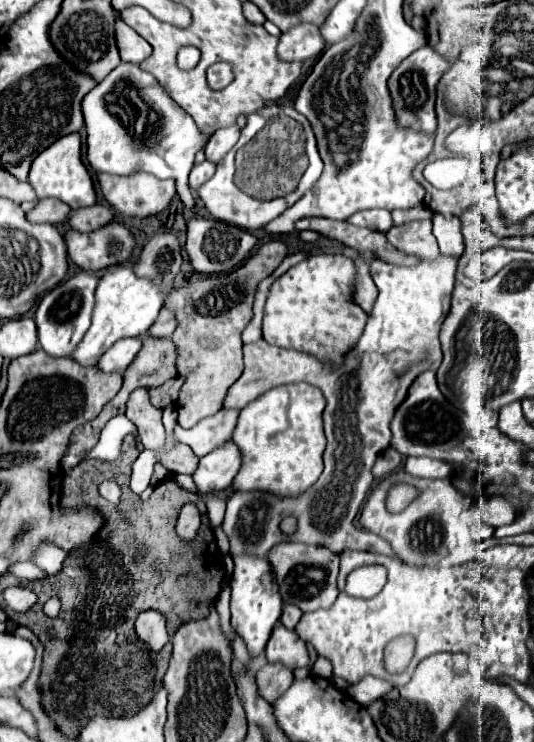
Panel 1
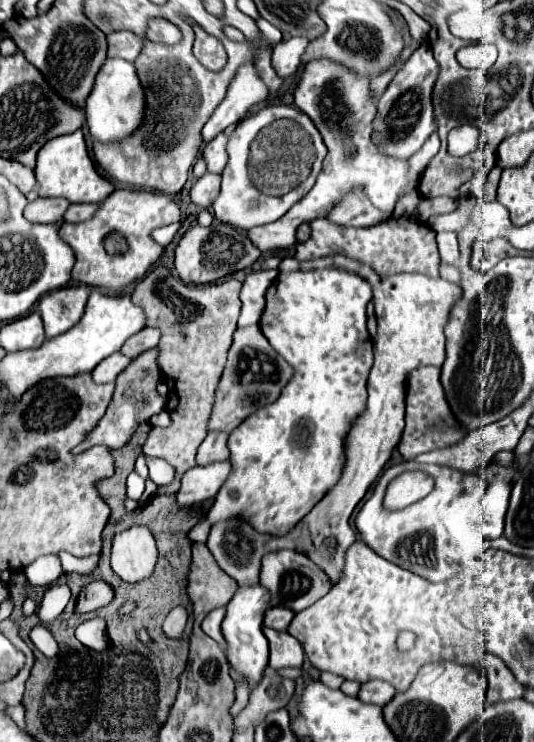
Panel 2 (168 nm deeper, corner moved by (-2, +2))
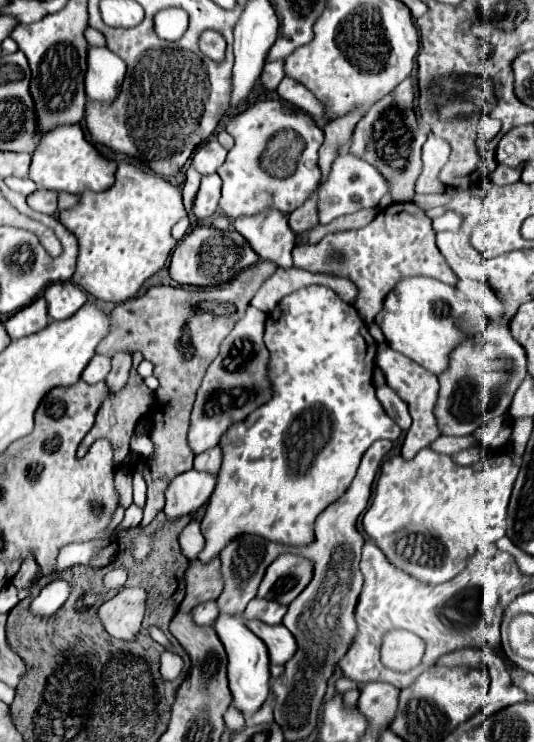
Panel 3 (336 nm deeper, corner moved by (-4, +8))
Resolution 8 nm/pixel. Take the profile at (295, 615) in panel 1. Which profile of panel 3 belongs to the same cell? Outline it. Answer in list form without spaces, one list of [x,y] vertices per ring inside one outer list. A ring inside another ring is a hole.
[[[254,598],[250,600],[246,612],[244,612],[244,620],[262,620],[266,624],[280,624],[284,614],[286,614],[286,606],[278,604],[276,600],[262,600],[262,598]]]

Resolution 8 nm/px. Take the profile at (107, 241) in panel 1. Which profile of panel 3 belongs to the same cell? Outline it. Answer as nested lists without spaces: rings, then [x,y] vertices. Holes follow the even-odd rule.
[[[121,161],[112,188],[108,188],[106,192],[82,192],[76,206],[60,212],[60,222],[78,240],[78,258],[72,282],[104,302],[120,304],[134,298],[142,284],[166,264],[168,256],[176,246],[176,240],[170,234],[172,226],[184,216],[186,210],[182,206],[182,196],[174,184],[146,168],[143,170],[140,163]]]

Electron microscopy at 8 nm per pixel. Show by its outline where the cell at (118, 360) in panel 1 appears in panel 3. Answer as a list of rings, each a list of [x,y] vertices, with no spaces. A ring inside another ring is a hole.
[[[96,354],[94,360],[90,360],[90,364],[86,366],[86,372],[82,372],[82,380],[86,384],[98,384],[106,378],[108,372],[110,372],[110,358]]]

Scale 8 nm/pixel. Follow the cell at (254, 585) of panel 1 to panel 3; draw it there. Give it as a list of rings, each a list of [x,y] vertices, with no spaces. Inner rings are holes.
[[[220,616],[214,624],[216,634],[220,636],[226,654],[228,654],[228,682],[232,692],[232,706],[244,716],[254,714],[270,696],[270,662],[264,642],[254,636],[242,622],[240,616]]]

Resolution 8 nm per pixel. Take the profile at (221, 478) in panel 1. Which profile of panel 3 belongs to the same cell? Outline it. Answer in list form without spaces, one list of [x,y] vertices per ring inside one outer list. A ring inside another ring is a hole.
[[[196,470],[182,472],[166,488],[164,492],[166,504],[162,512],[170,520],[192,514],[204,502],[208,502],[214,486],[216,486],[216,476],[210,476],[208,472],[196,472]]]

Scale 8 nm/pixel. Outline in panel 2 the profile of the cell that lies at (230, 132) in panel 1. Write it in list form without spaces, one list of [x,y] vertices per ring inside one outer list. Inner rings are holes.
[[[218,134],[212,142],[208,142],[202,150],[202,156],[206,160],[206,166],[210,172],[220,174],[228,162],[228,152],[226,152],[226,144],[228,144],[228,136],[226,134]]]

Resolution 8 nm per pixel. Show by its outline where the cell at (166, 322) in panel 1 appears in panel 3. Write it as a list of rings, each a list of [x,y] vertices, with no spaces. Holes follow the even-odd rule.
[[[116,354],[112,358],[112,370],[110,374],[106,376],[106,386],[108,386],[108,392],[110,394],[116,394],[128,380],[128,372],[130,372],[130,354]]]

